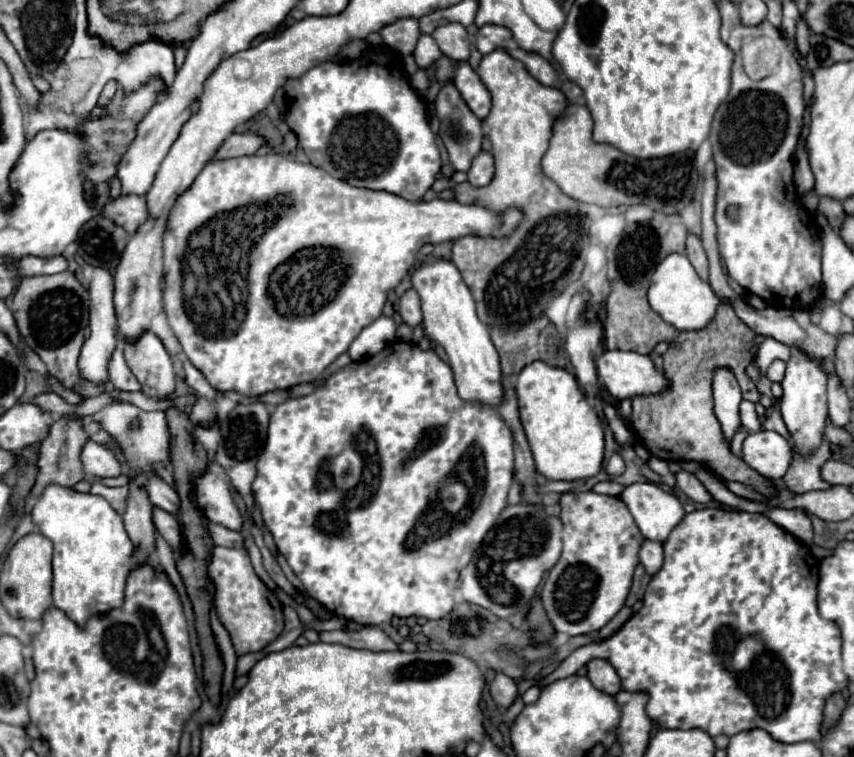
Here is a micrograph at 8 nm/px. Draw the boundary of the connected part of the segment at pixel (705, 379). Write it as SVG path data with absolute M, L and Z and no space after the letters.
M727 303L719 305L715 319L705 329L679 333L679 337L673 341L673 347L669 347L663 355L663 369L665 369L665 375L671 379L671 389L661 395L635 397L631 425L633 425L633 431L639 443L653 457L659 457L663 461L673 461L673 459L689 461L691 459L699 465L705 465L719 479L739 481L759 491L765 497L775 497L777 487L771 483L771 479L759 475L741 457L735 457L731 453L729 441L725 439L721 425L713 413L713 397L711 397L713 369L729 367L733 369L733 373L745 373L745 367L753 361L751 341L755 335L757 333L751 331L751 327L747 327L739 317L735 323L735 311Z

